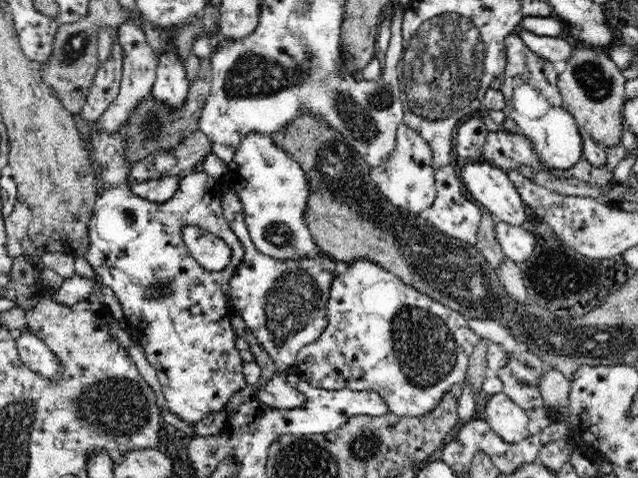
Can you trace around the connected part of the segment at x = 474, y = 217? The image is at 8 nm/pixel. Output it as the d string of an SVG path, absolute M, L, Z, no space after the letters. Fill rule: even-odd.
M451 164L445 165L445 167L439 167L439 169L435 171L434 176L438 193L435 196L432 206L423 210L419 214L419 218L423 222L426 221L426 225L437 230L437 232L447 234L457 240L475 245L478 240L477 231L479 221L481 221L483 208L475 202L475 200L471 201L467 199L467 191L464 188L464 183L459 181L457 169L455 169Z

